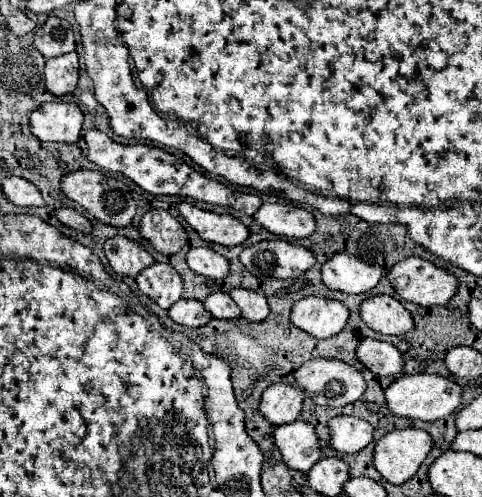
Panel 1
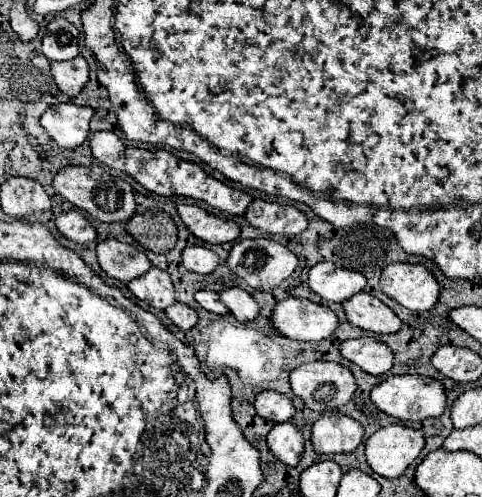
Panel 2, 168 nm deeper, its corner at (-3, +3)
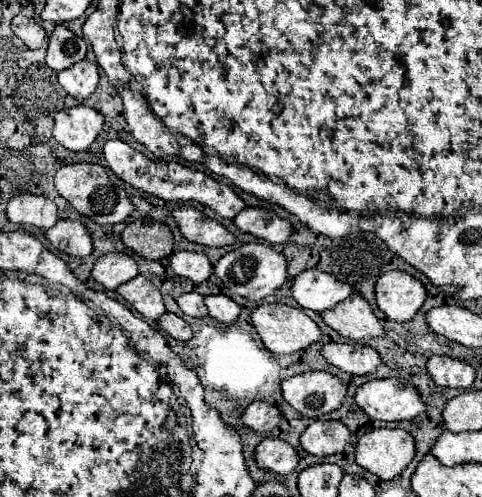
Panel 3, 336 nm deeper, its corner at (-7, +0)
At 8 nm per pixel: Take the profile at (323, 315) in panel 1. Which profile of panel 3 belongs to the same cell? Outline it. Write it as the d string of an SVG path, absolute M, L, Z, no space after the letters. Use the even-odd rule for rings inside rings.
M259 304L251 324L271 352L297 352L321 340L321 328L301 308L285 304Z

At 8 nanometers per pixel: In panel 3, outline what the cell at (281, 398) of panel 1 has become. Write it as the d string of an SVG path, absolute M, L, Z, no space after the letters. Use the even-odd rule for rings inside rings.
M267 402L249 404L241 416L243 424L255 432L271 432L281 422L281 418L283 418L281 410Z

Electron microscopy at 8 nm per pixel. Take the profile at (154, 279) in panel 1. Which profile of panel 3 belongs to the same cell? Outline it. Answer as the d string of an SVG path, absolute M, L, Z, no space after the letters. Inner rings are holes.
M135 276L133 280L121 284L117 292L147 320L157 320L159 316L165 314L165 304L163 304L163 294L157 286L147 282L145 276Z

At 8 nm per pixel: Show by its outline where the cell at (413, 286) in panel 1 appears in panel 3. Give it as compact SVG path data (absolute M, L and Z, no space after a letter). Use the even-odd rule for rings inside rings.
M391 270L383 274L375 284L377 306L387 314L387 318L397 322L413 320L425 298L425 286L403 270Z

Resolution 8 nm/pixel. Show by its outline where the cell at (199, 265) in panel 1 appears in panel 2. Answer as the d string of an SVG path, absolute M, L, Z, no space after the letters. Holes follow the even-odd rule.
M193 245L193 247L185 247L183 249L183 253L181 253L181 265L185 269L193 271L193 273L205 275L205 273L211 273L211 271L217 269L219 257L213 251L205 249L205 247Z

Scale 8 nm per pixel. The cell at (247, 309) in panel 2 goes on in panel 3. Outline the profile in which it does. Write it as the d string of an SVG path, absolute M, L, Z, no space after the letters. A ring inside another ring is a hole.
M225 294L207 296L205 306L209 308L209 316L213 316L215 320L219 320L223 324L233 324L239 318L239 312L241 312L241 306Z

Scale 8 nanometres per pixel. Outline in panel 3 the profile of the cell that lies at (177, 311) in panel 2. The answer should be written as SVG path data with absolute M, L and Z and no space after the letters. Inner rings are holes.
M171 312L163 314L163 316L159 318L159 324L161 324L161 328L163 328L165 332L169 332L175 340L187 342L187 340L191 340L191 336L193 336L191 326L189 326L181 316L177 316L177 314L171 314Z

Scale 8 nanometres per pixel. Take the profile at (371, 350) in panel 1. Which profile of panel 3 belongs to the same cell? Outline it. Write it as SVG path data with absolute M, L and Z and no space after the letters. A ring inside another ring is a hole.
M329 342L323 348L323 358L341 368L347 374L369 374L375 372L377 366L381 364L381 356L375 348L365 346L365 344L337 344Z

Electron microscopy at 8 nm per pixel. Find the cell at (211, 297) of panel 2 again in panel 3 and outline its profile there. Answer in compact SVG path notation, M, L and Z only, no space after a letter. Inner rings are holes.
M189 292L189 294L183 294L183 296L179 296L177 304L179 304L179 308L181 308L185 314L201 318L201 316L207 316L207 310L203 308L203 298L205 298L203 294Z

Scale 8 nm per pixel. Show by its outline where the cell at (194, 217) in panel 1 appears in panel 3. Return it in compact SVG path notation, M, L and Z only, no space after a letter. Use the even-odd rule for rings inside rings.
M183 206L173 210L173 216L179 224L181 234L203 246L229 246L235 244L235 236L219 222L203 216L199 210L191 206Z

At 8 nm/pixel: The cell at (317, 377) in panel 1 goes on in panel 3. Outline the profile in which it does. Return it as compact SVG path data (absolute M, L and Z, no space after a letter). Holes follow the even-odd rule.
M303 372L287 378L281 390L297 412L307 418L321 418L343 404L347 384L329 372Z

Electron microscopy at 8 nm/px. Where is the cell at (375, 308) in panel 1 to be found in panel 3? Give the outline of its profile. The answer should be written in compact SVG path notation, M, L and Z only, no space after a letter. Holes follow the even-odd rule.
M359 292L339 302L335 308L325 310L321 316L333 330L357 342L385 336L383 322L375 316L371 304L363 296L359 296Z

